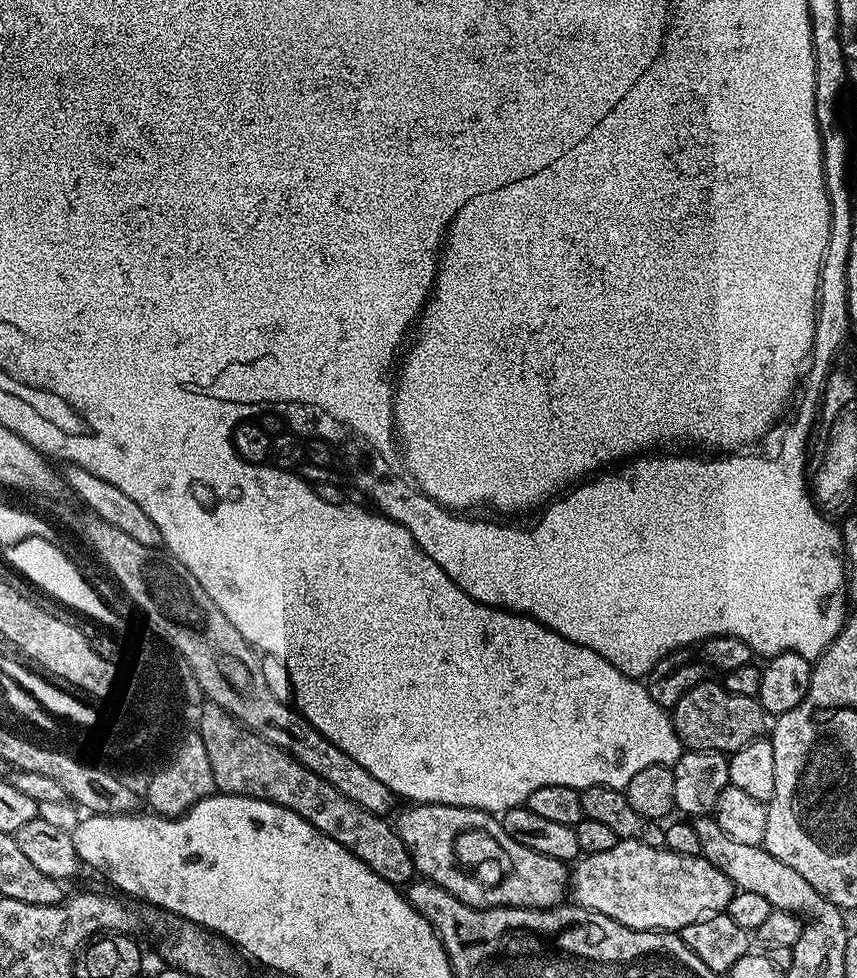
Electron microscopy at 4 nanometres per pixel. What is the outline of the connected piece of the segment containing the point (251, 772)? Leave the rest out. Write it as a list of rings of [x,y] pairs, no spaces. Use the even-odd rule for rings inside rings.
[[[211,702],[205,705],[200,712],[198,735],[202,738],[202,746],[206,746],[206,758],[210,758],[210,770],[219,793],[282,805],[284,809],[310,822],[322,834],[334,838],[334,842],[370,866],[374,874],[394,885],[407,885],[417,875],[410,850],[395,827],[391,823],[387,824],[385,817],[376,816],[370,810],[356,805],[318,774],[303,767],[291,753],[252,731],[226,709]]]

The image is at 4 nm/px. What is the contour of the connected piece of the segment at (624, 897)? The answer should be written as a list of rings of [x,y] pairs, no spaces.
[[[619,839],[613,847],[610,847],[606,851],[602,851],[600,854],[585,855],[574,868],[574,892],[578,894],[577,901],[589,911],[598,912],[602,915],[606,915],[614,921],[618,921],[619,924],[625,925],[630,929],[642,929],[642,930],[655,930],[655,931],[675,931],[685,928],[687,925],[693,924],[698,919],[701,919],[707,914],[716,914],[724,909],[727,909],[729,902],[733,898],[733,894],[736,891],[736,887],[732,880],[726,876],[722,871],[705,859],[703,856],[684,856],[678,855],[677,852],[668,848],[656,848],[646,846],[640,840],[621,840]]]

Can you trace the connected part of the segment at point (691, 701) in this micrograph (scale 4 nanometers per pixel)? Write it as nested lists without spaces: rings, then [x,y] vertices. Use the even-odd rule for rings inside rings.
[[[703,680],[692,690],[687,691],[672,709],[672,726],[681,745],[692,751],[710,750],[731,754],[759,739],[767,729],[765,710],[755,697],[730,696],[721,683]]]

